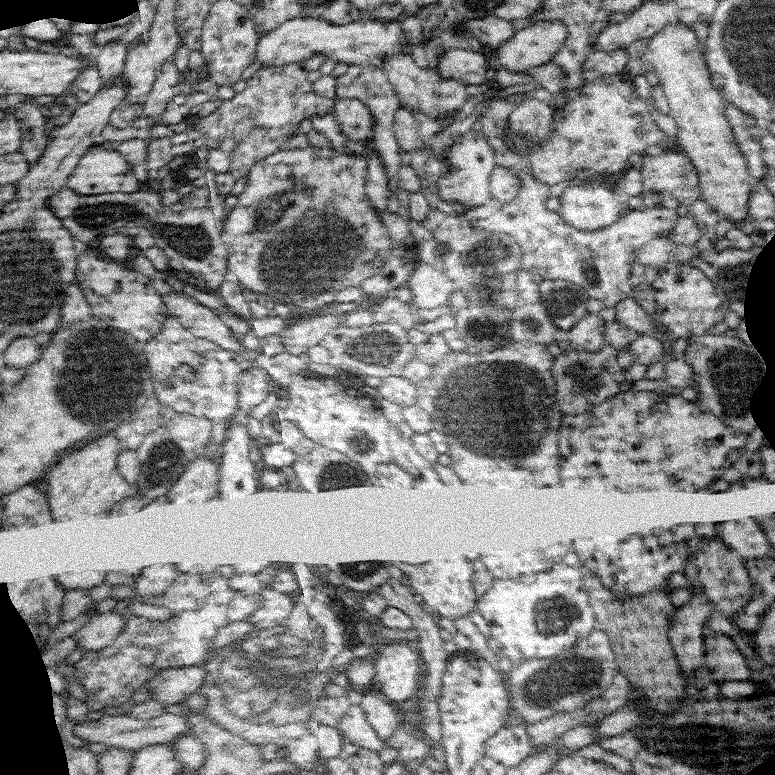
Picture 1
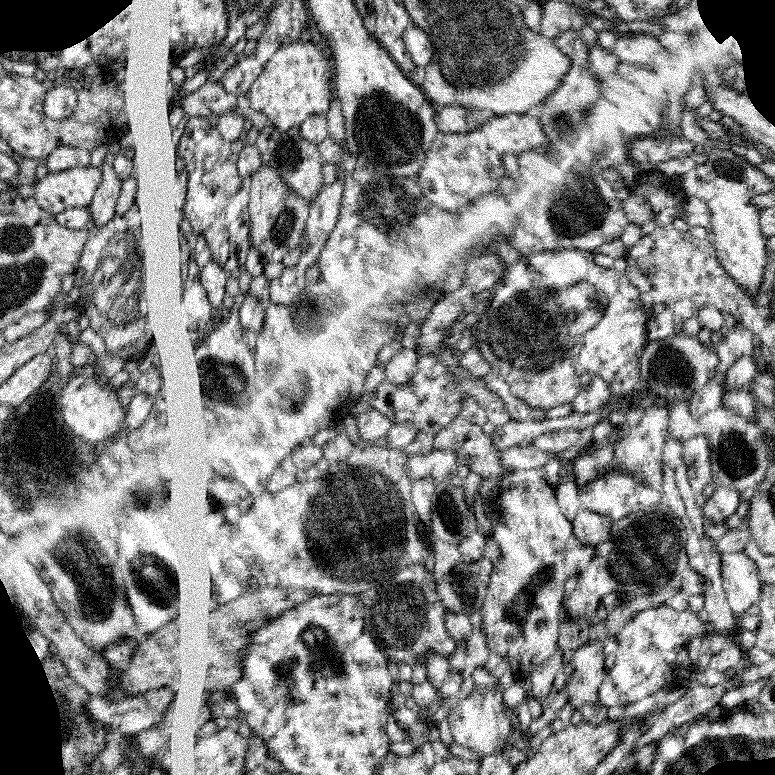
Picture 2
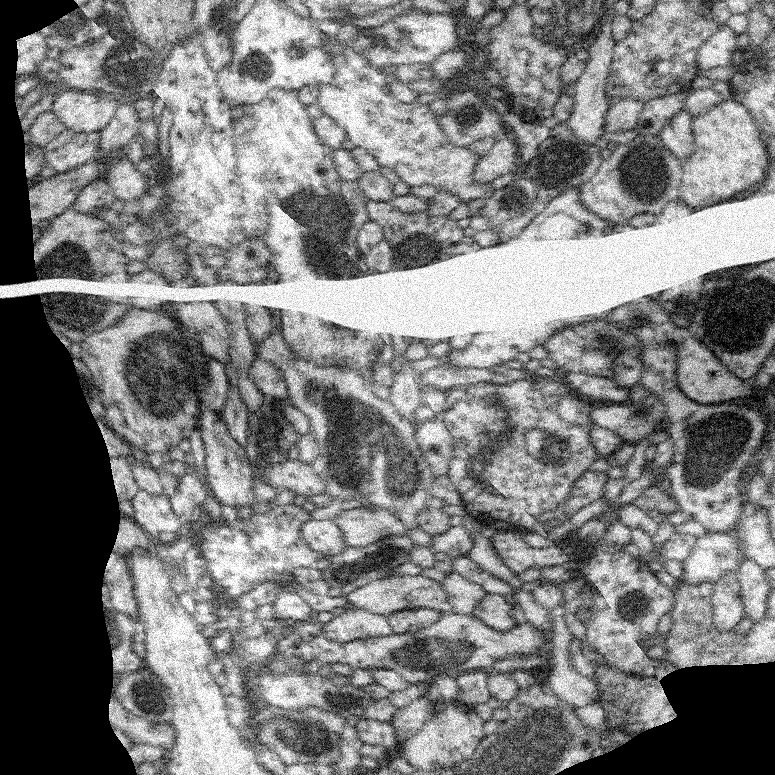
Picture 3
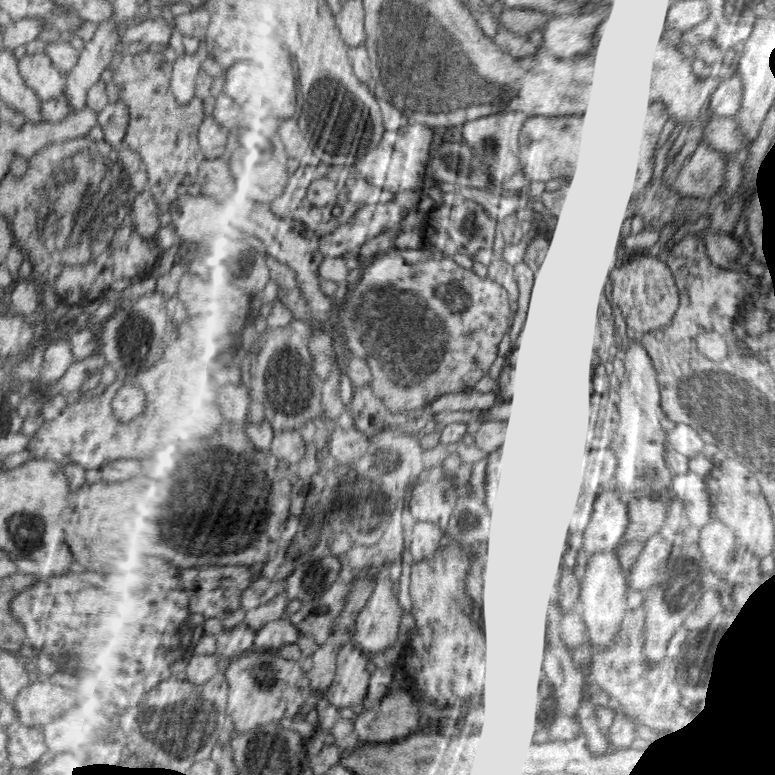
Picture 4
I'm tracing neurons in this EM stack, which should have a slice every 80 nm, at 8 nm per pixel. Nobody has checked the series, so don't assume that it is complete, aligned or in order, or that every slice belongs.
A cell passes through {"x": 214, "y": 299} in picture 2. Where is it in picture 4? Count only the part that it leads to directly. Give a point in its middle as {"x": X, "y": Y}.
{"x": 145, "y": 214}

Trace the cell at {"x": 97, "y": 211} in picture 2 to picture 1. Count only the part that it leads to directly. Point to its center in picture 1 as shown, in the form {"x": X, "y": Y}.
{"x": 116, "y": 730}

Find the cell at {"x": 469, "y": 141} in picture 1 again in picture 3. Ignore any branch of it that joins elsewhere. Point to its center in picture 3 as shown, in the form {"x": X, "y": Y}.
{"x": 362, "y": 526}

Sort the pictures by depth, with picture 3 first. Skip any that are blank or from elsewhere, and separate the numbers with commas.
3, 4, 1, 2

